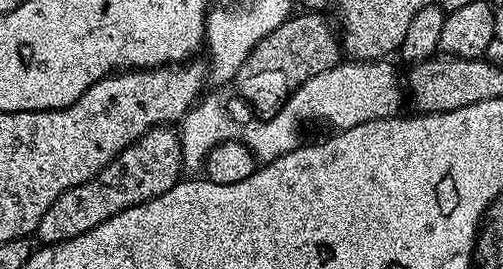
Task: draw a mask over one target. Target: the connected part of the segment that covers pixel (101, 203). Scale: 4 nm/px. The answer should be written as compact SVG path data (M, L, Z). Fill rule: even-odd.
M168 124L156 126L118 152L118 156L114 156L98 176L62 192L62 196L46 208L46 216L42 216L35 237L41 238L39 241L45 246L74 240L74 236L82 236L82 232L98 228L102 220L110 220L110 216L118 216L118 212L126 212L126 208L134 208L146 200L154 200L154 196L162 196L162 192L174 188L174 184L181 181L183 170L179 133Z

